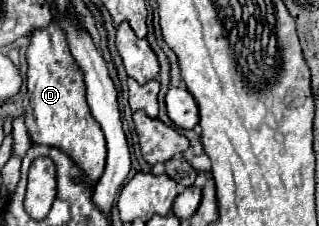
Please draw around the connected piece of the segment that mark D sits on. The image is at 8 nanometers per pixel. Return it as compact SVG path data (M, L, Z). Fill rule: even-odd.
M57 18L51 20L47 28L33 30L29 36L27 58L27 94L29 106L25 110L25 124L33 138L33 144L57 146L69 154L87 174L87 182L95 184L105 166L105 138L99 122L91 116L85 98L83 70L69 52L67 36L59 26Z

